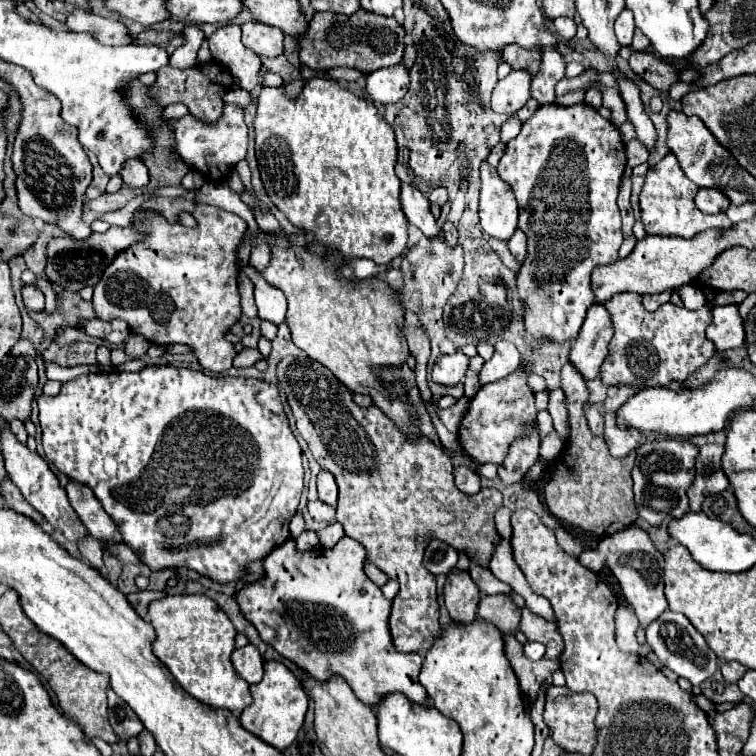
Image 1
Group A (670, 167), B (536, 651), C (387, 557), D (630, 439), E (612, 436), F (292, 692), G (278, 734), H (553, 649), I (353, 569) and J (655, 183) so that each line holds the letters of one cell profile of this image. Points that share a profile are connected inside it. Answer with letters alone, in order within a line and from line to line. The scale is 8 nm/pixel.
A J
B
C
D E
F G
H
I

